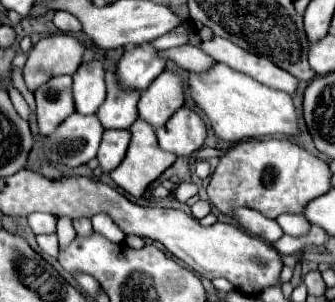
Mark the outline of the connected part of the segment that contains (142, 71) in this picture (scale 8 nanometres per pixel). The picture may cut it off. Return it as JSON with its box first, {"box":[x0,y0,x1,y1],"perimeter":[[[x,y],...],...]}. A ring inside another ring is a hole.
{"box":[115,43,167,91],"perimeter":[[[143,43],[123,53],[115,73],[123,87],[143,91],[165,69],[165,65],[167,61],[159,55],[159,51],[151,43]]]}

